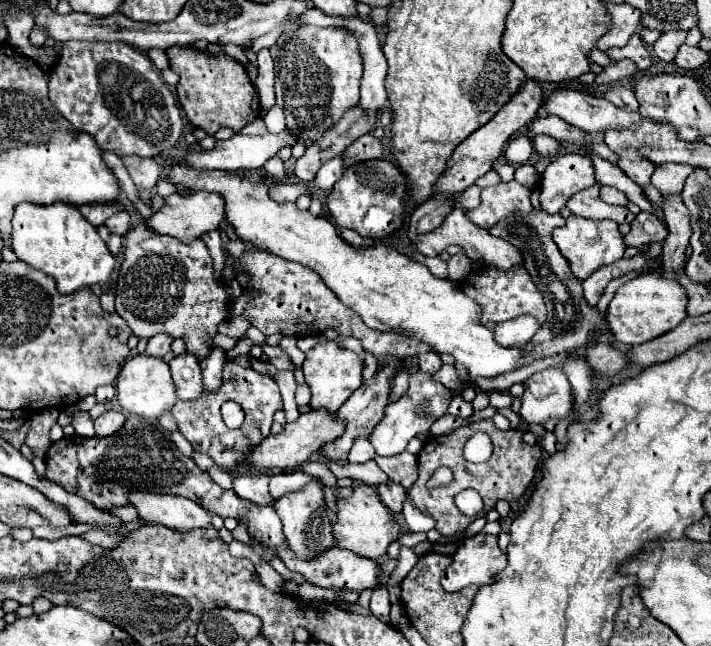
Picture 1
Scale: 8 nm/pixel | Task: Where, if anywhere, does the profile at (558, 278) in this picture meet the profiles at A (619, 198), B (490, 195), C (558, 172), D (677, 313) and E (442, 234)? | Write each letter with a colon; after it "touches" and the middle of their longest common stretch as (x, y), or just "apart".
A: apart
B: touches (511, 215)
C: touches (548, 212)
D: touches (607, 322)
E: touches (509, 242)

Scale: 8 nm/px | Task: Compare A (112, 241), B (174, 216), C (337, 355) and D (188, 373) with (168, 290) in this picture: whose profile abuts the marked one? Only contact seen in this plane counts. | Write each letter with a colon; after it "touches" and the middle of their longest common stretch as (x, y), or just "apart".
A: touches (122, 245)
B: touches (168, 235)
C: apart
D: touches (194, 354)

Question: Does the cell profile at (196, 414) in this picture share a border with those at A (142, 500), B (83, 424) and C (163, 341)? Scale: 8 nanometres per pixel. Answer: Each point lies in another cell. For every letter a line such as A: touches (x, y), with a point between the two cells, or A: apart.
A: apart
B: apart
C: apart

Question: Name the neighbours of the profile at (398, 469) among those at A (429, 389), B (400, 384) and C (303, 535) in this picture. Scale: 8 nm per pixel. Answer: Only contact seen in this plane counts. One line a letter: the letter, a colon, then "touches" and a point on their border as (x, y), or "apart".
A: touches (391, 455)
B: apart
C: apart

